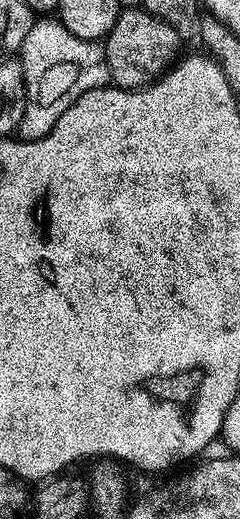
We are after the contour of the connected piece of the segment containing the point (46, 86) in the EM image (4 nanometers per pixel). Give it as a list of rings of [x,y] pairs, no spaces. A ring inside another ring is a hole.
[[[56,18],[37,19],[30,34],[26,34],[26,42],[22,42],[18,59],[24,67],[26,90],[28,91],[26,110],[18,129],[18,136],[21,140],[37,140],[50,134],[54,130],[58,118],[62,118],[62,114],[66,114],[66,110],[70,110],[70,106],[74,106],[74,102],[78,102],[78,98],[82,98],[82,94],[95,88],[105,87],[110,80],[103,47],[97,41],[83,40],[78,38],[78,34],[70,34],[70,30],[66,30],[66,26]]]

